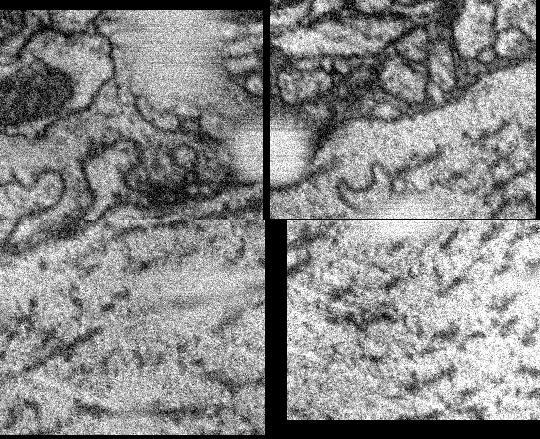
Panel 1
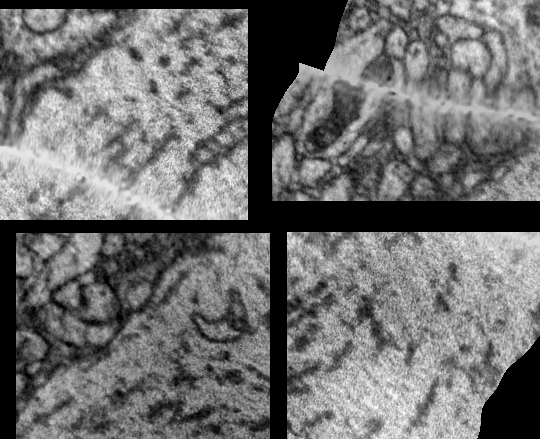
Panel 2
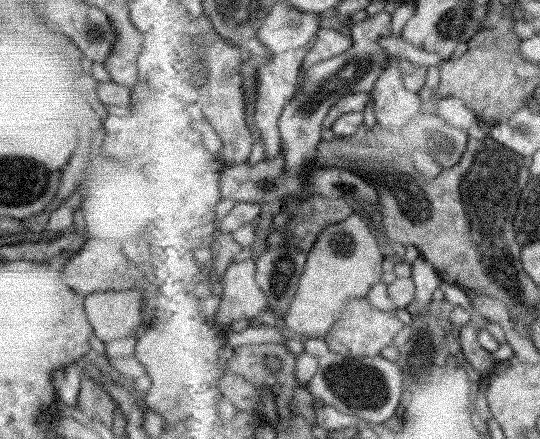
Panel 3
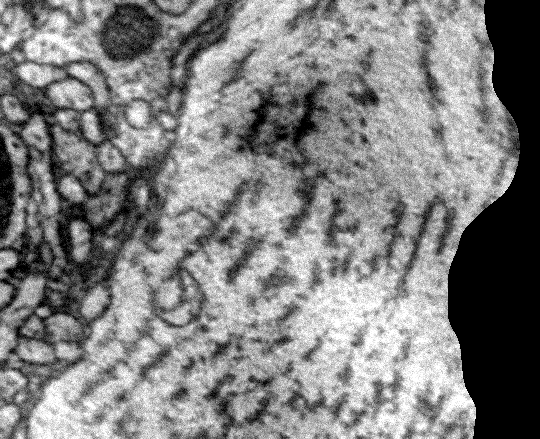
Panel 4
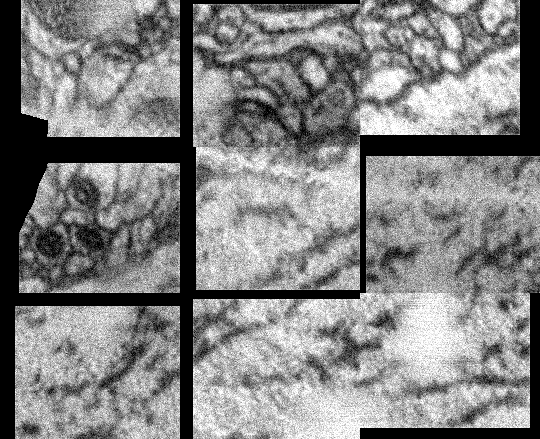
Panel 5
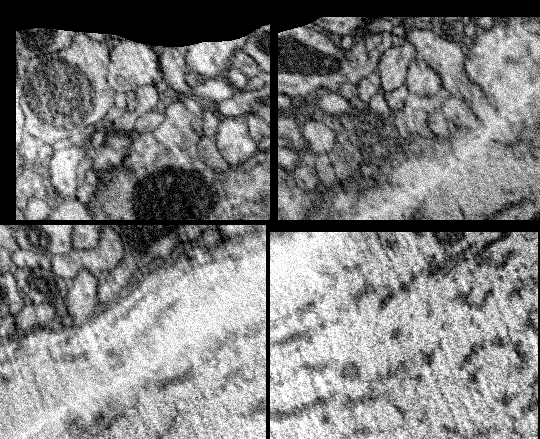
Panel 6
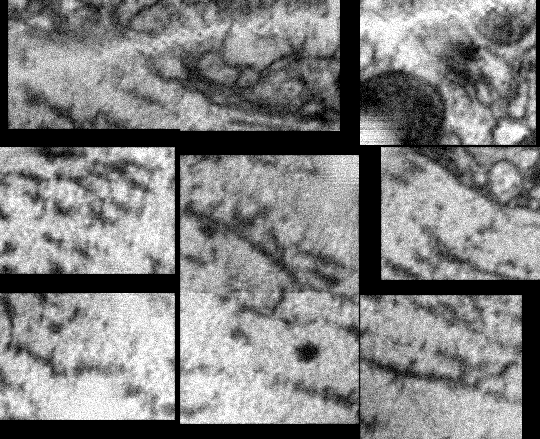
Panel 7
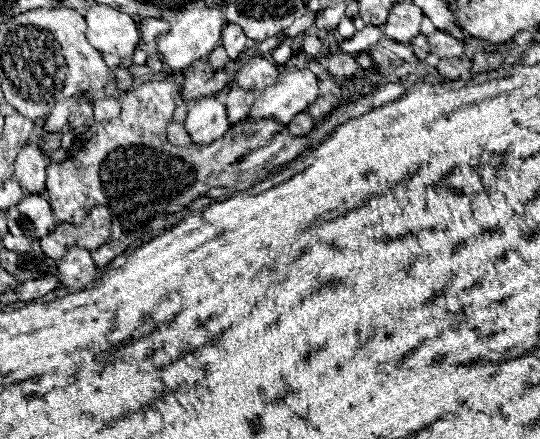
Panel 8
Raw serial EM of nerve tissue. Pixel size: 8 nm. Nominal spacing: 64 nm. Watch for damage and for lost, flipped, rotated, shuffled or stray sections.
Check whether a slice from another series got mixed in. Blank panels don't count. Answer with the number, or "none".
3

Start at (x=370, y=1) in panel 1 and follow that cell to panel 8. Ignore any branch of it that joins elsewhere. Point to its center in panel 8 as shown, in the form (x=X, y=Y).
(x=405, y=24)

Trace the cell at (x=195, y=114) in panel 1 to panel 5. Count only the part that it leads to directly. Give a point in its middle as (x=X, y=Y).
(x=262, y=94)

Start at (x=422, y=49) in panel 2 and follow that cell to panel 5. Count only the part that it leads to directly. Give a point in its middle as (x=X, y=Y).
(x=227, y=35)

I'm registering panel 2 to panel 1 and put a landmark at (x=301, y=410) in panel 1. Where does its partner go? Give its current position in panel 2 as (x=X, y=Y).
(x=476, y=313)

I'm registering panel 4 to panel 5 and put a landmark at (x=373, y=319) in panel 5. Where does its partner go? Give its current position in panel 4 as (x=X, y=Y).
(x=324, y=252)

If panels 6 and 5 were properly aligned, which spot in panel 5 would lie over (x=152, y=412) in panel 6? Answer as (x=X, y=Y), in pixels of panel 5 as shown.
(x=138, y=379)

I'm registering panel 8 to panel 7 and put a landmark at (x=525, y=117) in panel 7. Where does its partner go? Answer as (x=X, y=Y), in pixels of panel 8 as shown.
(x=23, y=186)

